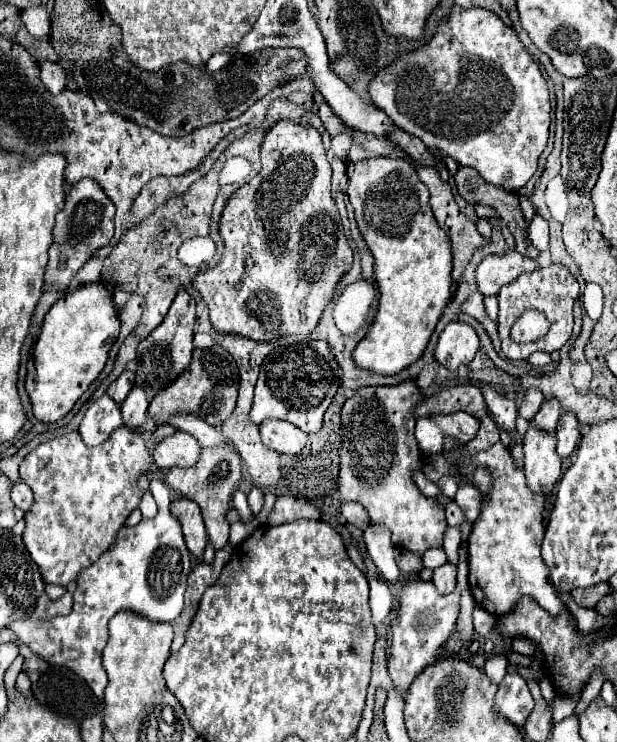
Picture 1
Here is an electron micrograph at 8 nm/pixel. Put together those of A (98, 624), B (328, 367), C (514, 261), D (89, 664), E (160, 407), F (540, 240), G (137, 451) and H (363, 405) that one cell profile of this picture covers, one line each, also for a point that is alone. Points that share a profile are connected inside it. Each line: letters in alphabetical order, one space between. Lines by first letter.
A D
B
C
E
F
G
H

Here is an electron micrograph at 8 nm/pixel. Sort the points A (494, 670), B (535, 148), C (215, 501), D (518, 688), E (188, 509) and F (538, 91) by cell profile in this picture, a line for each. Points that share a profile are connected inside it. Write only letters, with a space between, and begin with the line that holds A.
A
B F
C
D
E

